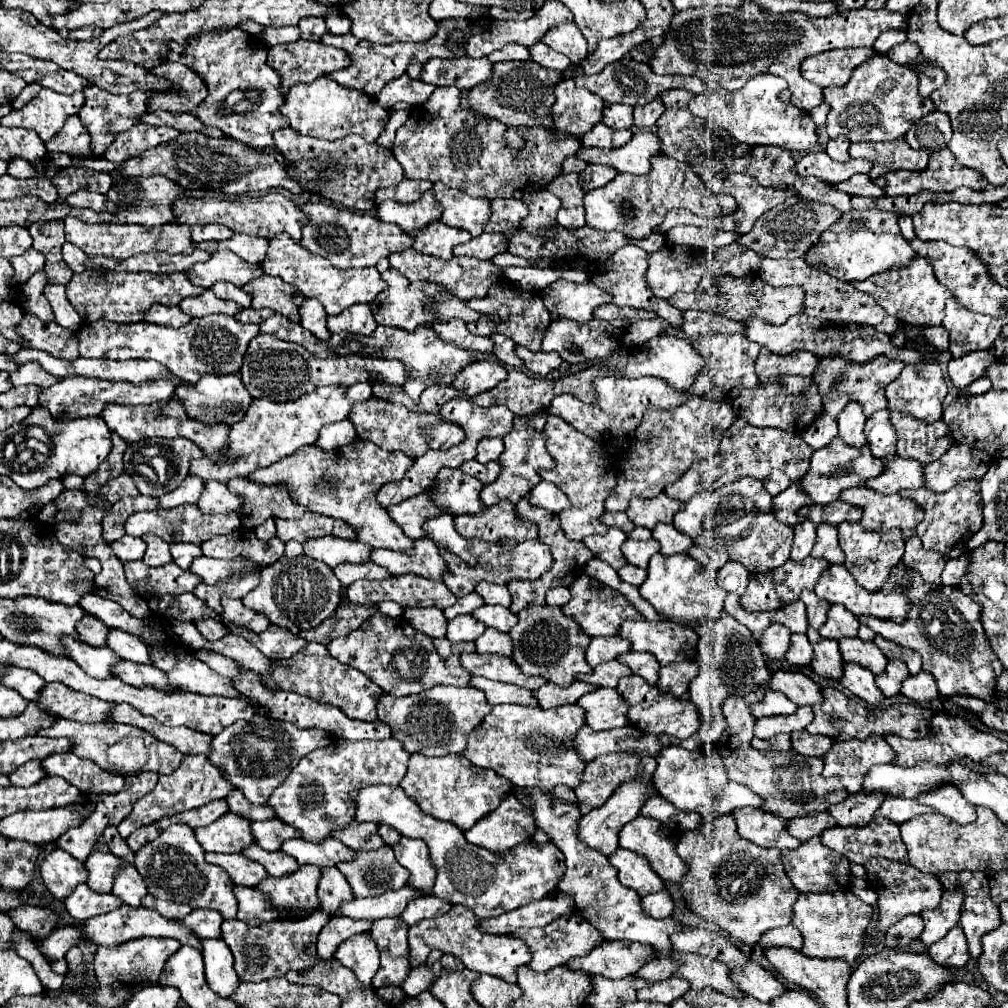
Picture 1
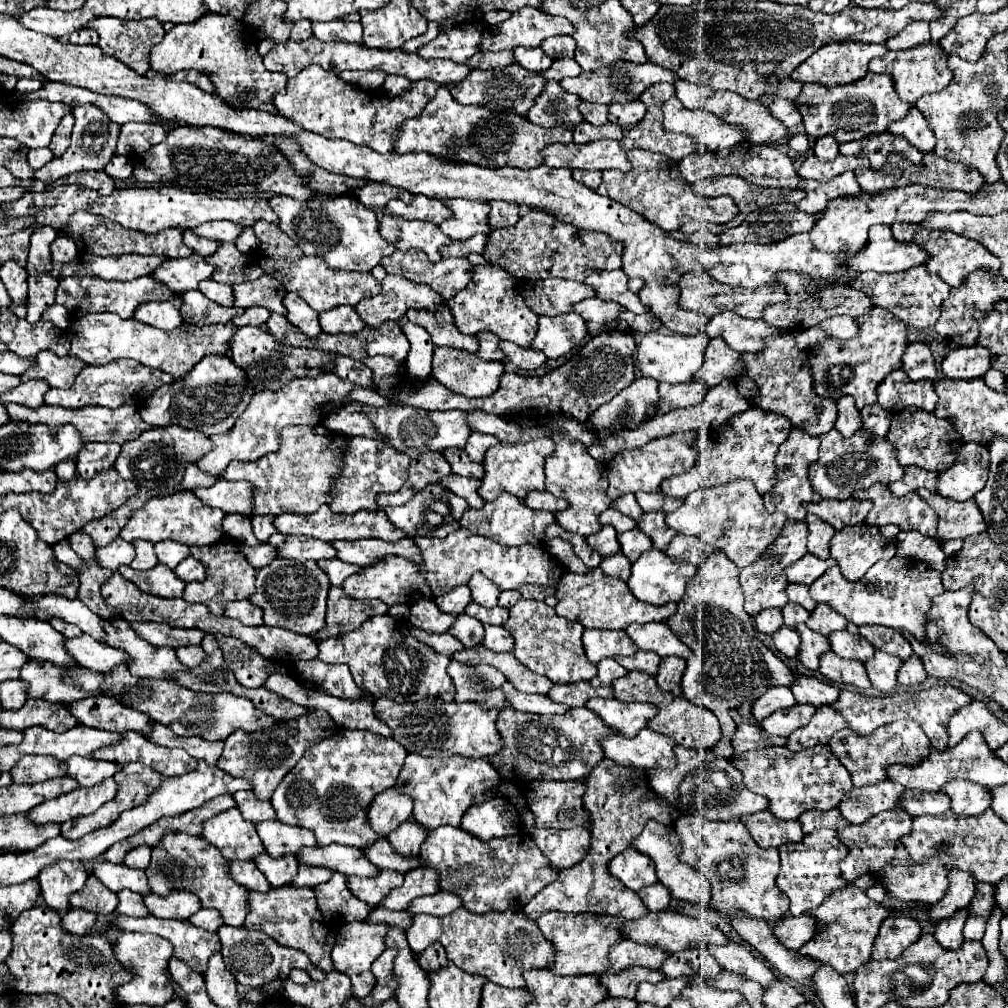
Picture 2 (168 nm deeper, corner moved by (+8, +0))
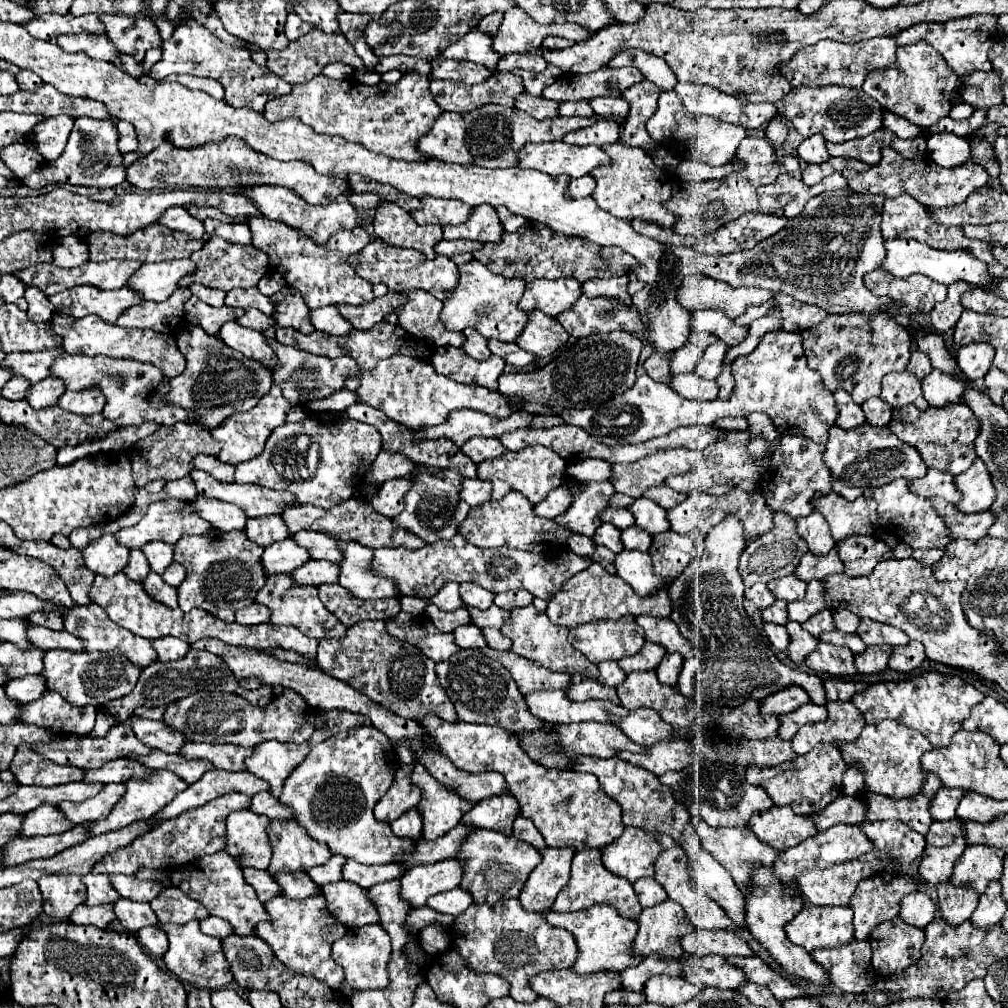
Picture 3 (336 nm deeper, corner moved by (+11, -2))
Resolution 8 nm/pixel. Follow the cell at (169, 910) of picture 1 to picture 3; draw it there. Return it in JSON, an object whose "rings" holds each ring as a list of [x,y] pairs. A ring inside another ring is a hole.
{"rings":[[[175,885],[165,887],[151,901],[151,909],[155,911],[161,923],[179,923],[179,925],[193,921],[193,919],[201,921],[209,915],[209,911],[199,901],[183,895],[183,891],[179,891],[179,887]]]}

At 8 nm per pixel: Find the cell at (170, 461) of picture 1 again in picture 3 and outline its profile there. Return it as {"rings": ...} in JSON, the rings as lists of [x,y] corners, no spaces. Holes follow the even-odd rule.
{"rings":[[[175,423],[175,425],[161,425],[153,435],[137,441],[129,449],[129,459],[131,459],[131,471],[133,479],[137,485],[145,485],[153,479],[181,479],[189,473],[191,459],[195,455],[217,455],[222,444],[213,437],[209,431],[203,431],[197,423]]]}

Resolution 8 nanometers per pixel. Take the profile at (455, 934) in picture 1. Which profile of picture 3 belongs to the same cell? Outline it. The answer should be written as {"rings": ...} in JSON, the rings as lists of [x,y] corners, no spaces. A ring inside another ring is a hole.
{"rings":[[[507,899],[503,903],[497,903],[495,907],[477,907],[469,905],[465,913],[457,915],[455,923],[449,927],[453,933],[453,939],[457,939],[457,949],[461,957],[465,959],[467,967],[473,969],[475,973],[495,973],[503,977],[509,983],[509,995],[515,1001],[533,1001],[537,995],[529,987],[529,979],[541,971],[551,971],[551,969],[567,969],[571,963],[575,963],[575,939],[571,939],[571,933],[563,929],[549,927],[545,921],[543,913],[531,913],[525,911],[519,899]]]}

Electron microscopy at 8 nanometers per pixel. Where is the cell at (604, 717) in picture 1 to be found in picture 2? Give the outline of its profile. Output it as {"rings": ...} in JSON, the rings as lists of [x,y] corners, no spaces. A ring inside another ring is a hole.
{"rings":[[[594,697],[586,703],[596,715],[600,715],[606,725],[612,729],[620,729],[626,737],[634,737],[640,729],[646,727],[650,717],[658,713],[658,707],[646,703],[622,703],[618,699],[600,699]]]}

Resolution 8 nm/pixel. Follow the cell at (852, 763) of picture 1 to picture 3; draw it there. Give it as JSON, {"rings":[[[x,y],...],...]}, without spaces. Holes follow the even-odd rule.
{"rings":[[[883,721],[875,725],[865,725],[861,735],[855,741],[837,743],[837,749],[843,755],[843,761],[849,767],[859,769],[865,775],[865,789],[881,793],[887,797],[911,797],[923,787],[923,769],[921,755],[931,751],[931,743],[915,729],[905,727],[897,721]]]}

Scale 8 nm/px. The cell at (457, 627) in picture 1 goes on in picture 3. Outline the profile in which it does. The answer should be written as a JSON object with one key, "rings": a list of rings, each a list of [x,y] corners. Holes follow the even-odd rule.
{"rings":[[[461,625],[453,631],[455,635],[455,643],[461,647],[461,649],[473,649],[473,647],[485,647],[485,639],[481,635],[481,629],[477,629],[475,625]]]}

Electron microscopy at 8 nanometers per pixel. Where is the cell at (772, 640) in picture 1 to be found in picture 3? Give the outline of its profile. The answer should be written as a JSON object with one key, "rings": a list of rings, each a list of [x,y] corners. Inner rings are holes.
{"rings":[[[775,601],[771,607],[763,609],[761,611],[761,619],[765,623],[777,623],[777,625],[785,625],[789,619],[787,619],[787,603],[783,601]]]}

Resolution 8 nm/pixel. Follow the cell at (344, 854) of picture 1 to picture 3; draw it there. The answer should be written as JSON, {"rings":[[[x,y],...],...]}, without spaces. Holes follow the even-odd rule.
{"rings":[[[347,859],[343,865],[343,879],[367,889],[377,883],[385,883],[391,879],[399,879],[405,871],[397,867],[397,863],[387,863],[387,865],[363,865],[357,863],[355,859]]]}

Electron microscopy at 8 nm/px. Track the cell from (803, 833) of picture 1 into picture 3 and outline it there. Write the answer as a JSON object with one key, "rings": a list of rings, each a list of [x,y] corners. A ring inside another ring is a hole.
{"rings":[[[839,795],[833,803],[829,803],[823,811],[811,815],[817,831],[825,831],[837,823],[845,825],[859,825],[863,823],[863,803],[859,803],[857,797],[849,795]]]}

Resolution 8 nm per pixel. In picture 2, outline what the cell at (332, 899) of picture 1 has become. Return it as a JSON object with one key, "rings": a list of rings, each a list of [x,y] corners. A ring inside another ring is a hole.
{"rings":[[[334,873],[330,881],[314,887],[314,893],[318,899],[318,907],[326,917],[350,923],[364,921],[366,913],[370,913],[370,907],[350,893],[348,877],[342,873]]]}

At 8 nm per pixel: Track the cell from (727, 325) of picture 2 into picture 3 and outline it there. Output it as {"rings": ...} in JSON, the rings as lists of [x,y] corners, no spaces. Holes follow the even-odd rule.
{"rings":[[[697,311],[691,323],[693,331],[707,331],[719,337],[727,347],[735,347],[747,337],[747,327],[739,327],[723,311]]]}

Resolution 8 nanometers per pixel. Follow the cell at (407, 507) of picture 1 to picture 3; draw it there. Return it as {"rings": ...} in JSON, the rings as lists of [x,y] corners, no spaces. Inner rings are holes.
{"rings":[[[441,469],[441,475],[423,473],[413,481],[411,491],[405,495],[405,511],[393,517],[393,523],[419,535],[425,543],[435,543],[439,539],[451,539],[457,535],[459,523],[467,517],[469,505],[459,499],[463,477],[459,471]]]}

